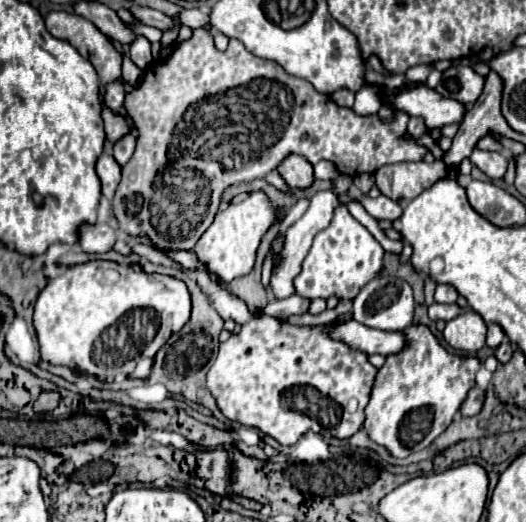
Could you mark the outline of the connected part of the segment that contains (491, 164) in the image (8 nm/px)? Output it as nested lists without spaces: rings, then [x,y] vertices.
[[[477,147],[473,149],[469,161],[491,179],[501,179],[505,175],[505,169],[507,169],[507,157],[505,155],[495,153],[495,151],[481,151]]]

